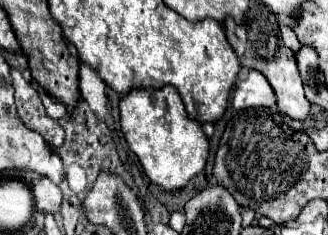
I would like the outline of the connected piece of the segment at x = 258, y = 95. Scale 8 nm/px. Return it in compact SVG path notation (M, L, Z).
M249 71L247 79L239 81L233 93L233 107L235 109L249 109L249 107L277 107L275 93L267 79L257 73Z

